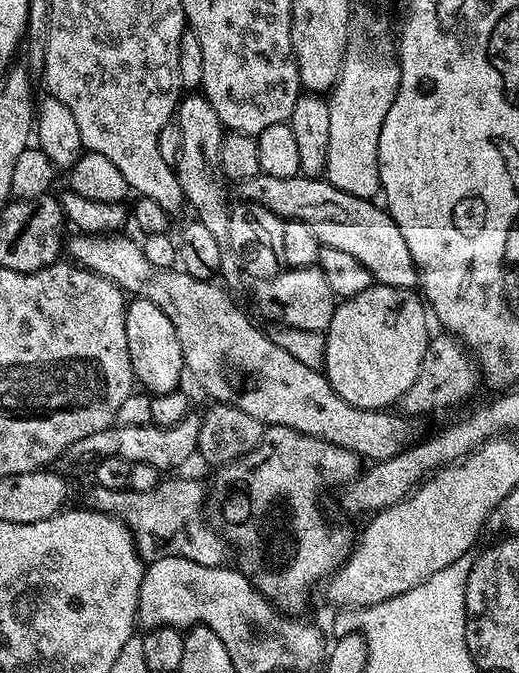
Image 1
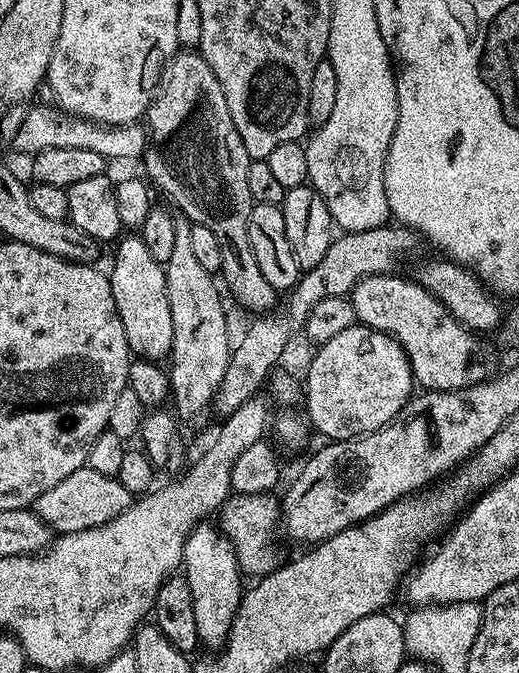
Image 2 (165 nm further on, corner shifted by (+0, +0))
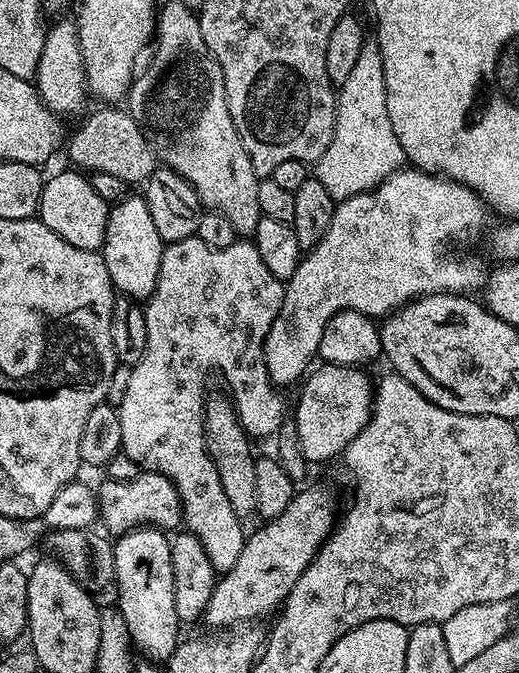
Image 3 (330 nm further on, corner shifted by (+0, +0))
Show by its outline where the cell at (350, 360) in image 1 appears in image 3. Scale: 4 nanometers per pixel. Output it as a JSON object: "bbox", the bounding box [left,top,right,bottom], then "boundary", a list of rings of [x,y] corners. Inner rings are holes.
{"bbox":[296,363,374,464],"boundary":[[[321,363],[319,367],[316,373],[313,371],[303,381],[304,389],[301,390],[300,401],[296,404],[296,440],[300,443],[301,454],[312,464],[324,464],[335,456],[337,459],[348,449],[350,442],[358,438],[358,434],[366,426],[374,399],[374,384],[373,381],[368,381],[367,371],[325,363]]]}

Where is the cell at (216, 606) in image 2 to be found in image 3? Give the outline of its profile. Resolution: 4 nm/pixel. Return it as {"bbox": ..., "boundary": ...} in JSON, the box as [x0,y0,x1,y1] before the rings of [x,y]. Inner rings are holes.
{"bbox":[118,236,285,574],"boundary":[[[191,236],[167,245],[162,254],[162,266],[158,270],[158,282],[154,286],[152,295],[143,305],[144,317],[146,318],[145,354],[140,362],[131,367],[130,382],[126,385],[126,398],[122,398],[122,402],[118,406],[120,421],[122,422],[122,450],[143,471],[157,472],[170,478],[170,482],[176,484],[180,501],[184,507],[184,524],[187,531],[193,532],[198,538],[198,542],[202,542],[202,550],[206,550],[206,558],[210,558],[210,566],[214,566],[217,574],[229,572],[234,566],[234,562],[238,562],[238,554],[242,554],[246,531],[244,532],[245,525],[238,518],[238,514],[234,514],[234,506],[230,506],[230,501],[226,498],[226,490],[222,490],[222,478],[218,476],[216,464],[210,458],[206,446],[206,438],[204,437],[204,405],[206,403],[204,383],[207,382],[211,372],[216,372],[220,368],[225,382],[228,383],[229,393],[227,392],[227,395],[236,410],[236,417],[240,419],[240,424],[249,437],[272,436],[279,430],[280,423],[284,420],[284,400],[280,397],[281,389],[272,383],[270,374],[266,370],[264,339],[266,334],[270,334],[270,326],[274,326],[274,318],[278,318],[278,310],[282,306],[282,298],[284,297],[284,286],[285,281],[274,278],[274,274],[270,274],[270,270],[266,270],[266,262],[262,262],[262,254],[258,254],[256,245],[251,239],[240,238],[237,239],[236,243],[225,248],[215,248],[214,246],[206,246],[206,242],[202,242],[202,238]]]}

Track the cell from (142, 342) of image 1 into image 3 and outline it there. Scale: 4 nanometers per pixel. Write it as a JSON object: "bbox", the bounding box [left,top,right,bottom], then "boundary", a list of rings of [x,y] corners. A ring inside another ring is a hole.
{"bbox":[102,194,165,302],"boundary":[[[129,194],[109,207],[102,255],[117,293],[137,302],[147,301],[158,282],[158,270],[162,266],[165,247],[143,195]]]}

